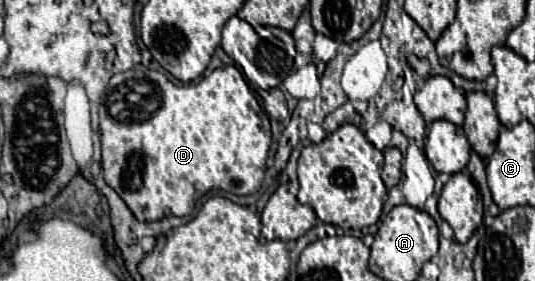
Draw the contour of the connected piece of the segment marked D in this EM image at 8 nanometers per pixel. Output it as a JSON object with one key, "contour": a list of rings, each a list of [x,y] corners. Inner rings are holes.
{"contour":[[[142,64],[136,66],[130,72],[114,74],[110,84],[108,84],[108,88],[106,88],[106,94],[100,98],[100,134],[102,134],[102,168],[104,168],[104,178],[122,196],[122,200],[126,200],[126,206],[142,222],[160,220],[164,216],[188,216],[194,210],[194,196],[202,196],[202,194],[206,194],[208,190],[214,190],[214,188],[232,192],[236,196],[254,194],[260,188],[262,180],[264,180],[266,156],[268,156],[268,150],[270,150],[270,144],[272,144],[272,132],[270,132],[268,116],[260,108],[260,104],[254,98],[248,82],[244,80],[244,76],[240,74],[240,70],[236,66],[216,68],[210,76],[204,76],[200,82],[188,84],[188,86],[176,86],[164,74],[160,74],[156,70],[148,70]]]}

